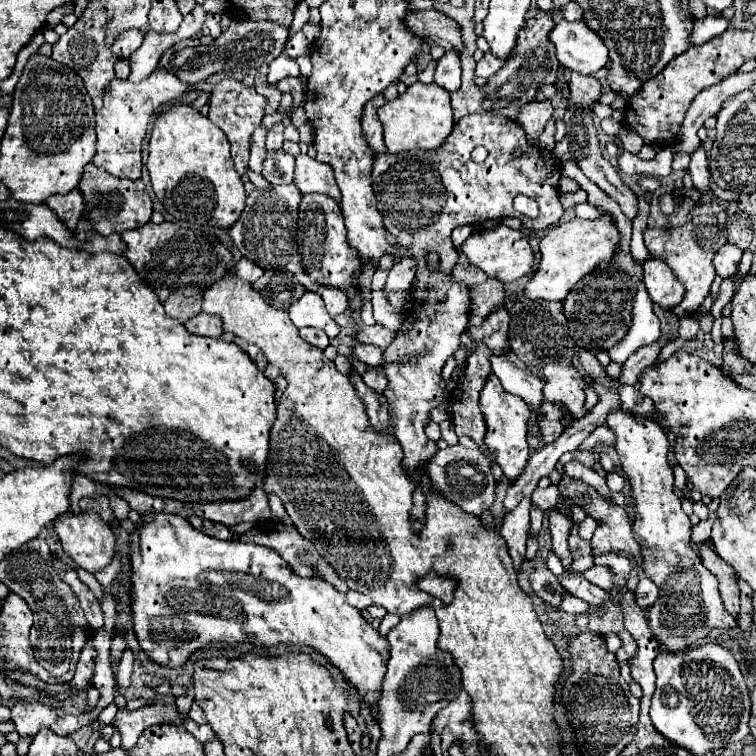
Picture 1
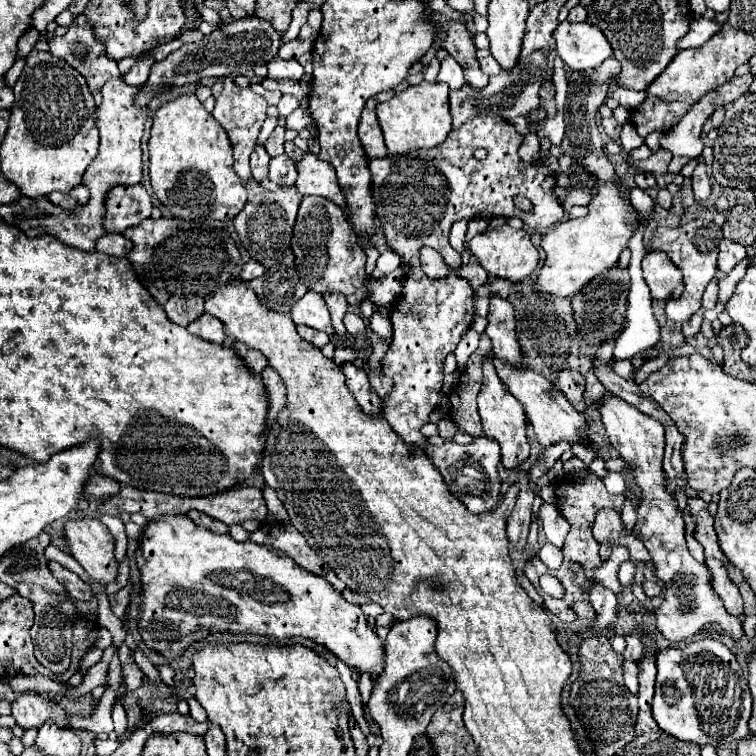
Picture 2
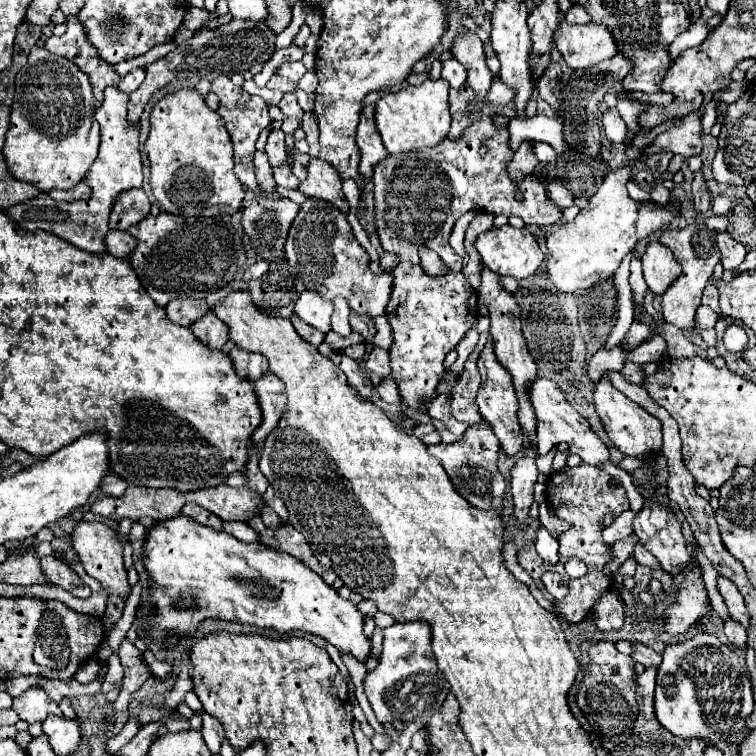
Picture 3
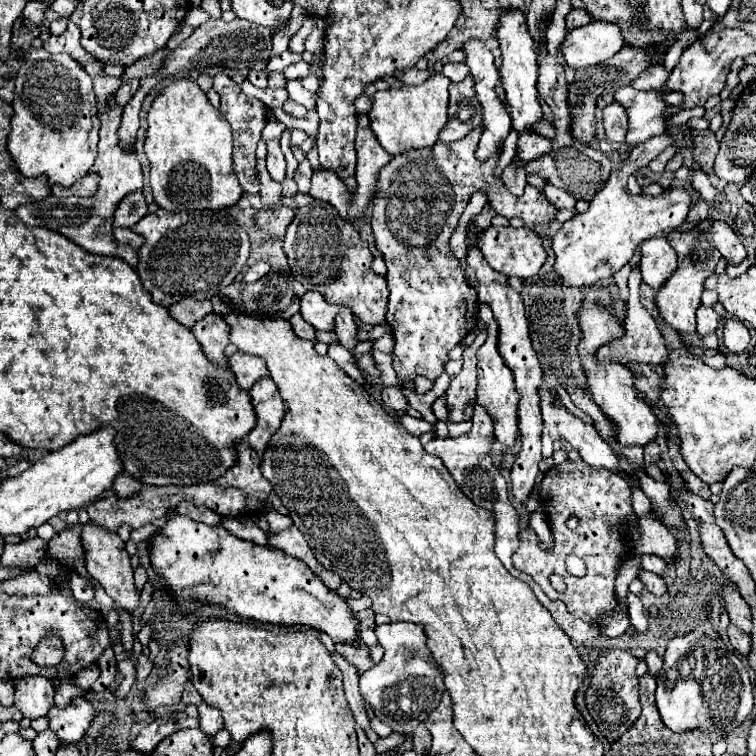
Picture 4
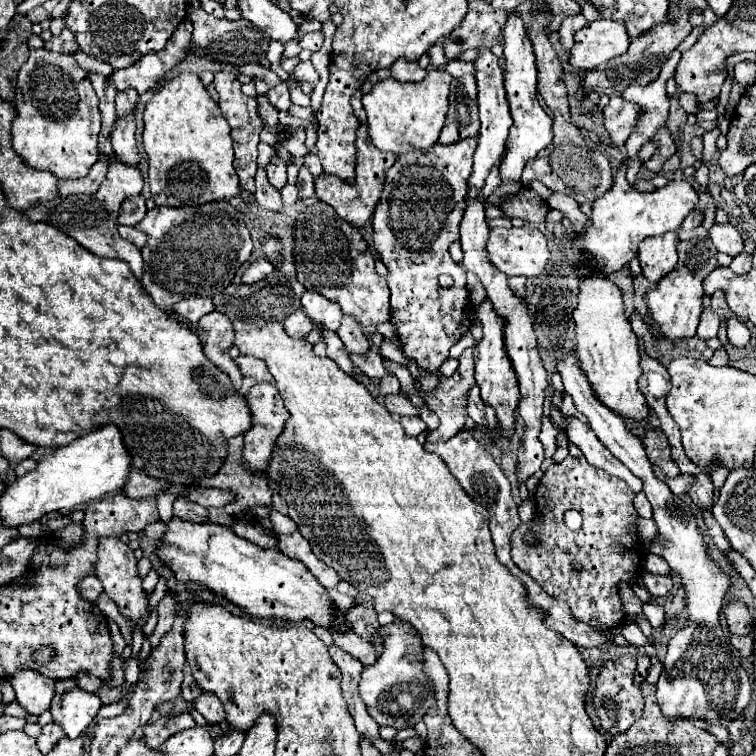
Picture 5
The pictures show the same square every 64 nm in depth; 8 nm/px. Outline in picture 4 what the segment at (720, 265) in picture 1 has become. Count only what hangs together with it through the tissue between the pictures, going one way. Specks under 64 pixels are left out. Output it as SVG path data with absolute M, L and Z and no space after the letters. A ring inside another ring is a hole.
M714 222L710 232L712 232L716 248L720 250L722 258L726 258L728 264L738 266L746 258L746 248L744 248L740 236L726 222Z

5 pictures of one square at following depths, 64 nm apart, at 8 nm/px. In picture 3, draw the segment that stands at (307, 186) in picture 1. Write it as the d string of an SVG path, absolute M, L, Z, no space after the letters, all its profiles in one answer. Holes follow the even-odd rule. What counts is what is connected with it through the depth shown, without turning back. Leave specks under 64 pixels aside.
M310 158L306 166L306 180L300 182L298 190L304 192L310 198L320 198L326 202L332 202L340 208L340 212L348 214L348 200L342 192L342 180L336 172L332 172L332 166L320 158Z

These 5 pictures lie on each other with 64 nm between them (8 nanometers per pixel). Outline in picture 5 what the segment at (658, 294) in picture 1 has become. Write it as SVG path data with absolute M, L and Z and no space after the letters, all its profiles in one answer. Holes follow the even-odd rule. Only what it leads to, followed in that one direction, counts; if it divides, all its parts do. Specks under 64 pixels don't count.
M666 232L664 236L656 238L644 238L640 242L640 264L642 264L642 274L648 282L658 284L664 274L672 272L676 266L676 246L678 246L678 234L676 232Z

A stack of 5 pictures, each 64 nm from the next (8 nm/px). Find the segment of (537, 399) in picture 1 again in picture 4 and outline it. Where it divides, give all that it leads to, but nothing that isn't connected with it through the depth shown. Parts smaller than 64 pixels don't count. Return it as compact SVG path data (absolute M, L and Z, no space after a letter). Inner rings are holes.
M542 382L540 384L540 410L542 410L542 456L548 458L552 454L552 444L556 440L566 440L574 450L578 450L578 454L582 456L582 460L590 466L602 466L610 472L620 472L618 468L618 458L616 454L612 452L612 448L600 438L600 434L596 432L596 428L592 426L592 422L584 422L582 418L574 416L572 412L568 412L562 404L562 400L558 398L558 394L548 386L548 382Z

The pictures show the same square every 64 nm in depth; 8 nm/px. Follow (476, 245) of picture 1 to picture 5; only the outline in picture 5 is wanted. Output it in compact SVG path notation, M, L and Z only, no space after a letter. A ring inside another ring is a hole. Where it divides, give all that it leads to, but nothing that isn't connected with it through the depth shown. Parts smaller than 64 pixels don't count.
M522 226L522 228L490 228L490 236L486 242L488 260L506 276L540 276L548 264L550 252L548 252L548 240L546 236L534 228L534 226Z

